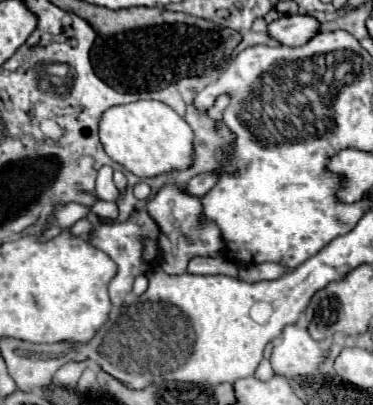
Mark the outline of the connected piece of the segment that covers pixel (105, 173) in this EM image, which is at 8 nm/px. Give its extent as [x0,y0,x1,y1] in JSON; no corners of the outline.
[95,166,119,202]

